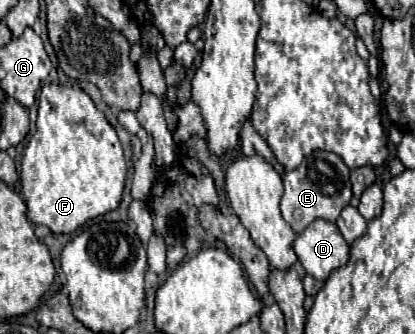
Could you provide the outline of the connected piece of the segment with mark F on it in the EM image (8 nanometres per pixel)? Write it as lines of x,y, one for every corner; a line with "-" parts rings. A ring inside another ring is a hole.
44,85
38,99
38,119
36,133
30,137
22,163
20,163
22,195
28,207
28,219
32,223
48,225
52,233
72,233
86,221
114,211
120,205
124,183
126,183
126,163
124,151
118,141
114,127
96,109
94,101
78,87
64,85

